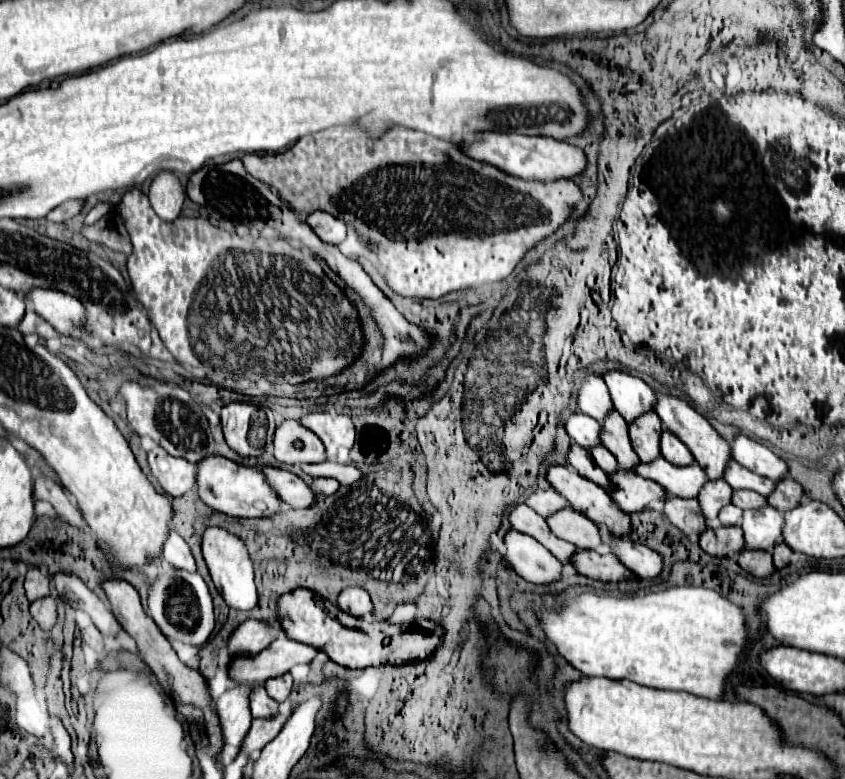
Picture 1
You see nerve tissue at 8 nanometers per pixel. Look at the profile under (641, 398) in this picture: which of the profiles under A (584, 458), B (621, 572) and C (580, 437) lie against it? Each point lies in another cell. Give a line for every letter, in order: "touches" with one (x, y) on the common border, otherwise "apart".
A: apart
B: apart
C: apart

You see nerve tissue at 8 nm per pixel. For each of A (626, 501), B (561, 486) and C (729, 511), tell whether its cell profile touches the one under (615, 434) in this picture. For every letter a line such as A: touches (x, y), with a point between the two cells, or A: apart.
A: touches (626, 470)
B: apart
C: apart

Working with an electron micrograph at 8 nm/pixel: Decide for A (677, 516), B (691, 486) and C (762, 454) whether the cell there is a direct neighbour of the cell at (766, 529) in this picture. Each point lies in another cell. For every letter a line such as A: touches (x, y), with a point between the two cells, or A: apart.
A: apart
B: apart
C: apart

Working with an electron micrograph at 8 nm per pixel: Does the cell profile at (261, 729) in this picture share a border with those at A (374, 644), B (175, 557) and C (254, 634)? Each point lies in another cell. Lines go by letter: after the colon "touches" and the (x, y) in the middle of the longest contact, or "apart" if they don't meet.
A: apart
B: apart
C: apart

